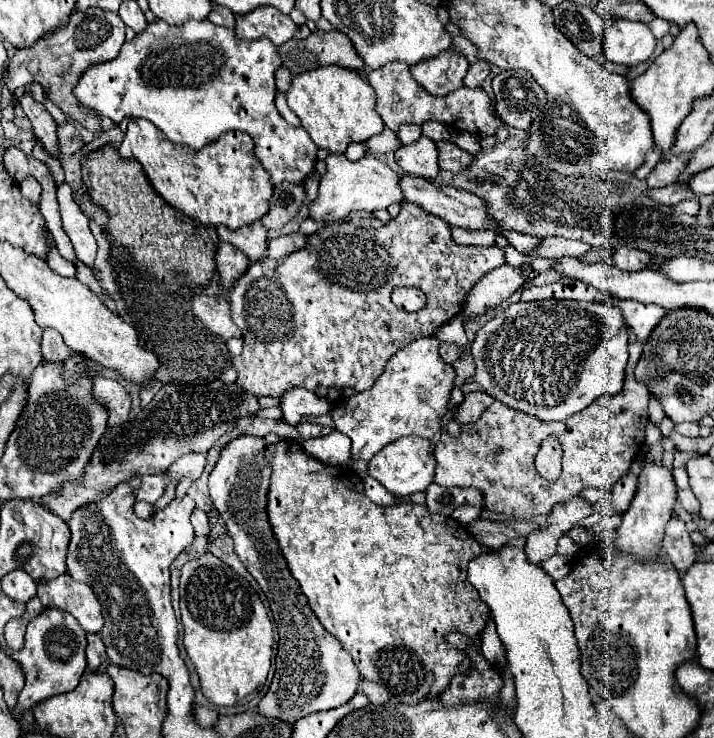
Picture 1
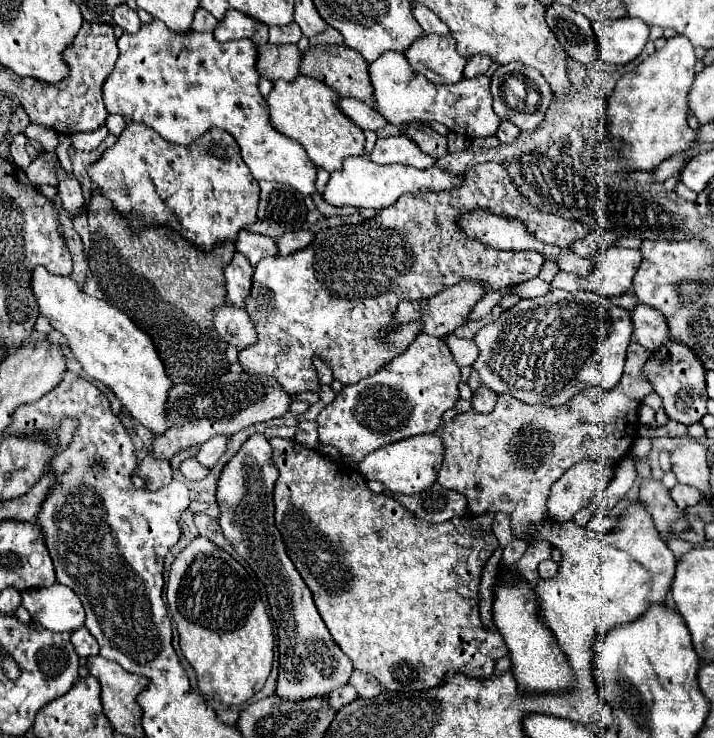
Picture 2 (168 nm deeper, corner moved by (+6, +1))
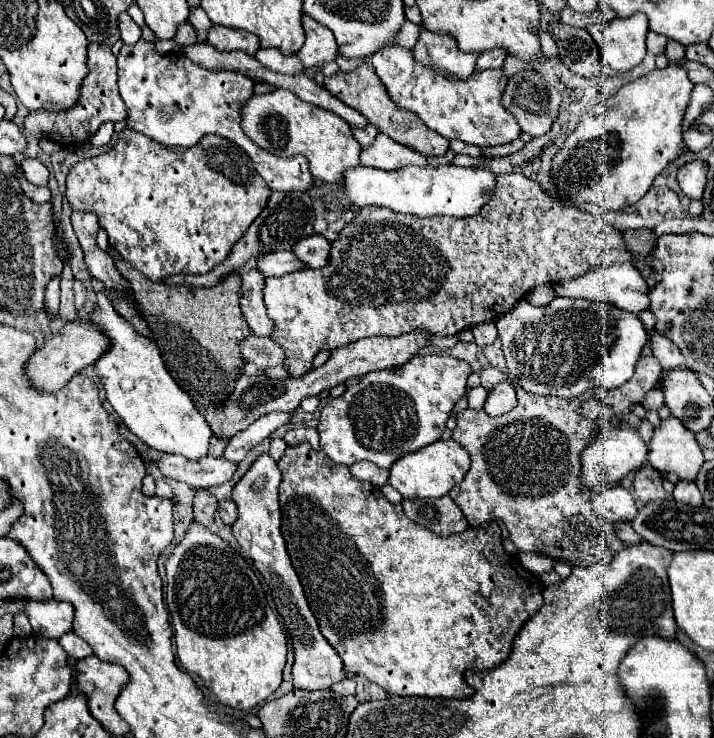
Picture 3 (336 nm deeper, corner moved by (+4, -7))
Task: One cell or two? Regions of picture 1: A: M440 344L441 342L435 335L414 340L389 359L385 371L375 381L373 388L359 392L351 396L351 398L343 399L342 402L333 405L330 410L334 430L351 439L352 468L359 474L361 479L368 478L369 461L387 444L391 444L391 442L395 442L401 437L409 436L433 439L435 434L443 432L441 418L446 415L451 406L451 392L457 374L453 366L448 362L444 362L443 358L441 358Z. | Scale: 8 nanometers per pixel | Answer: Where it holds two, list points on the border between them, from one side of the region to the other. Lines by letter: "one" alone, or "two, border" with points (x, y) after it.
A: one

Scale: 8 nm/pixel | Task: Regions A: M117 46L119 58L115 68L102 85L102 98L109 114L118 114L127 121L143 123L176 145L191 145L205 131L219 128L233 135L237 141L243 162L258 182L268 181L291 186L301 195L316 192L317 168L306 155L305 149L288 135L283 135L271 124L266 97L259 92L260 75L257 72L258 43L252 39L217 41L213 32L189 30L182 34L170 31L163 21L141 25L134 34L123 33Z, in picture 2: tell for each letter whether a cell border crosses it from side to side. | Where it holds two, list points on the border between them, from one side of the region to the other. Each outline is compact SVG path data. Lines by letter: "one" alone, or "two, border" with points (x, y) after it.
A: one

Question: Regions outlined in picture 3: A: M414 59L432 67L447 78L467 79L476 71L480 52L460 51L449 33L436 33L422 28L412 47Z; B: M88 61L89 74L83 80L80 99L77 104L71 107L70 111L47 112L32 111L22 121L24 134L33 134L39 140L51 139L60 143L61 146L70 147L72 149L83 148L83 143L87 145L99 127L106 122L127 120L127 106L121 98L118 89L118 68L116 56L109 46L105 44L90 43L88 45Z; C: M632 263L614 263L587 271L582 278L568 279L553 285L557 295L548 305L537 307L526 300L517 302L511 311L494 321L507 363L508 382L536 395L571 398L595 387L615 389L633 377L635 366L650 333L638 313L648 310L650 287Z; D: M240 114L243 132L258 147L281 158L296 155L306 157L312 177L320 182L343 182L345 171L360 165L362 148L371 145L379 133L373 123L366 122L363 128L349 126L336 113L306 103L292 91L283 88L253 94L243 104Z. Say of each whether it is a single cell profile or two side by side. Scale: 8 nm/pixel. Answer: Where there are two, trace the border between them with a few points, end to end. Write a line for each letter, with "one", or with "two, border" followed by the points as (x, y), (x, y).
A: one
B: one
C: two, border (557, 296), (566, 295), (573, 298), (586, 298), (597, 302), (605, 302), (637, 314)
D: two, border (351, 126), (351, 135), (362, 147)

